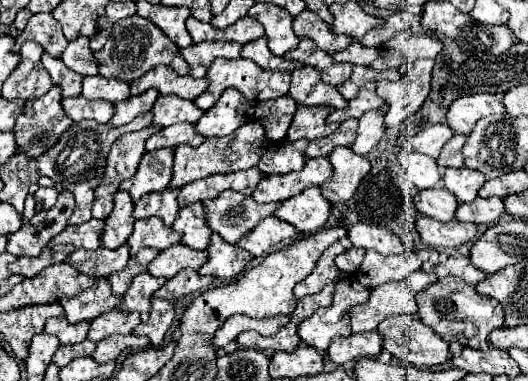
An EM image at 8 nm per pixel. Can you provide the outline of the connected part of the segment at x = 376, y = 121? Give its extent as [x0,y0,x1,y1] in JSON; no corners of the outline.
[351,107,385,157]

